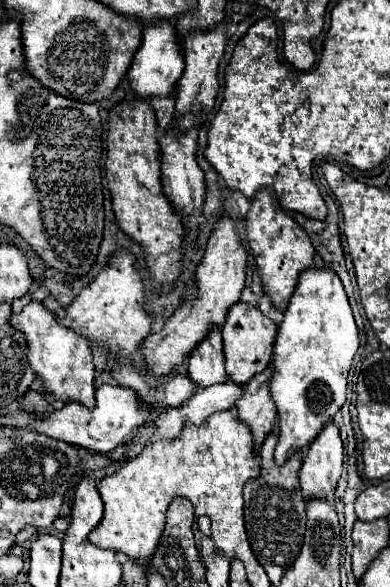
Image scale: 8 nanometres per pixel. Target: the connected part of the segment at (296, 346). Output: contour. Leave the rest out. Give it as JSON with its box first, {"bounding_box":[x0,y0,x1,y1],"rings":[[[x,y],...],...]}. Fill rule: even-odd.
{"bounding_box":[270,265,360,465],"rings":[[[328,265],[312,267],[300,273],[296,291],[290,297],[290,303],[284,311],[284,321],[278,327],[276,343],[274,343],[274,377],[270,383],[272,399],[276,403],[278,415],[280,415],[280,435],[274,451],[274,461],[282,465],[294,451],[306,449],[310,441],[320,433],[320,429],[334,417],[334,413],[342,407],[346,397],[346,377],[348,369],[352,365],[354,353],[358,351],[360,339],[358,329],[352,317],[352,309],[344,291],[344,285],[340,283],[340,277],[330,269]]]}

